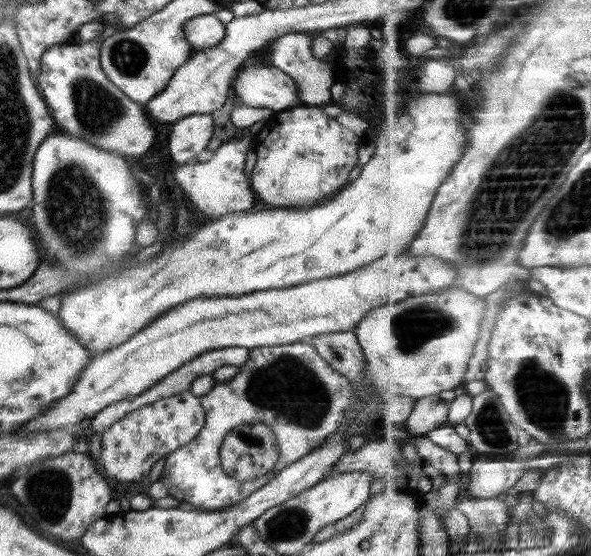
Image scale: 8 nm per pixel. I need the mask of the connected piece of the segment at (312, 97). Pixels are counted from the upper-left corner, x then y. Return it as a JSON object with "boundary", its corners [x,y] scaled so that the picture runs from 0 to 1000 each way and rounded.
{"boundary":[[[486,58],[464,72],[462,90],[459,92],[459,113],[486,131],[486,135],[503,151],[503,173],[506,173],[506,185],[519,191],[547,192],[560,183],[560,153],[569,149],[567,128],[563,117],[541,108],[526,95],[526,67],[513,63],[509,58]]]}

